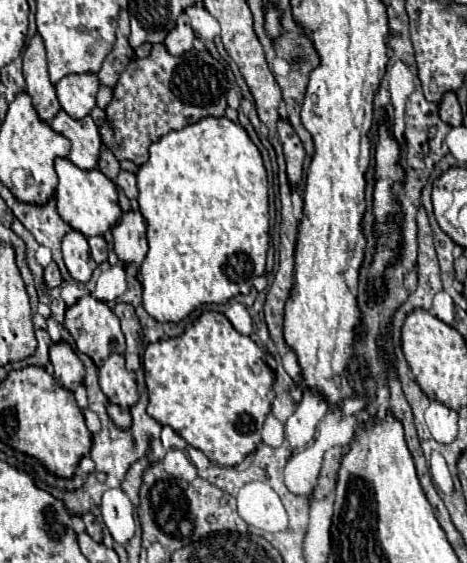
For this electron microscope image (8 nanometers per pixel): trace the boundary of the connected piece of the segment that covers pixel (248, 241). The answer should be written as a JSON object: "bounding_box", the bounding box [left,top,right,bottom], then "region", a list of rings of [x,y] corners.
{"bounding_box":[137,118,269,322],"region":[[[203,118],[197,124],[185,126],[181,132],[169,132],[159,142],[149,146],[149,160],[139,168],[137,172],[137,188],[139,188],[139,210],[147,222],[147,242],[149,252],[145,256],[145,262],[141,264],[143,274],[143,306],[149,316],[153,316],[157,322],[181,322],[187,318],[193,310],[197,310],[203,304],[225,304],[235,294],[247,294],[253,288],[253,278],[261,276],[265,270],[265,254],[269,246],[269,204],[267,204],[267,172],[261,160],[261,154],[257,146],[249,140],[247,132],[227,120],[227,118]]]}

